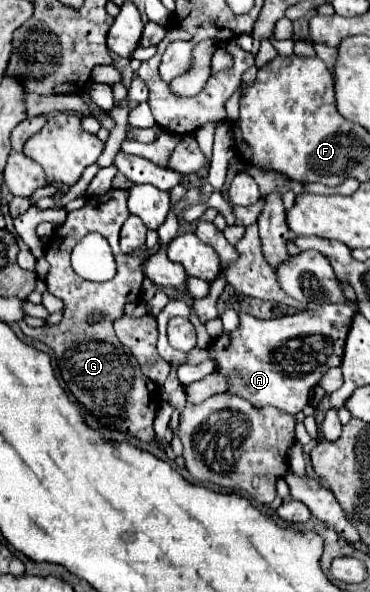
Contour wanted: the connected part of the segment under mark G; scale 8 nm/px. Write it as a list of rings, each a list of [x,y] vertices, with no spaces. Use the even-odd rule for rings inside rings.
[[[110,189],[104,195],[88,199],[96,201],[88,201],[82,209],[68,213],[66,221],[54,231],[46,249],[46,261],[50,263],[50,271],[46,275],[45,283],[47,291],[66,303],[62,321],[58,325],[44,325],[38,329],[28,327],[26,323],[20,323],[20,327],[24,335],[46,343],[56,353],[58,369],[66,387],[102,427],[126,433],[144,443],[154,443],[152,421],[160,407],[158,387],[140,371],[136,357],[118,341],[112,329],[114,319],[122,317],[124,303],[140,299],[144,279],[140,265],[142,259],[146,259],[146,253],[125,254],[120,251],[120,227],[122,221],[126,221],[126,217],[130,215],[126,207],[126,189]],[[92,231],[98,231],[100,235],[110,239],[110,247],[118,265],[116,277],[112,281],[86,281],[78,277],[70,265],[70,253],[74,249],[74,243],[78,243]],[[94,313],[100,315],[100,321],[90,323],[88,317]]]

